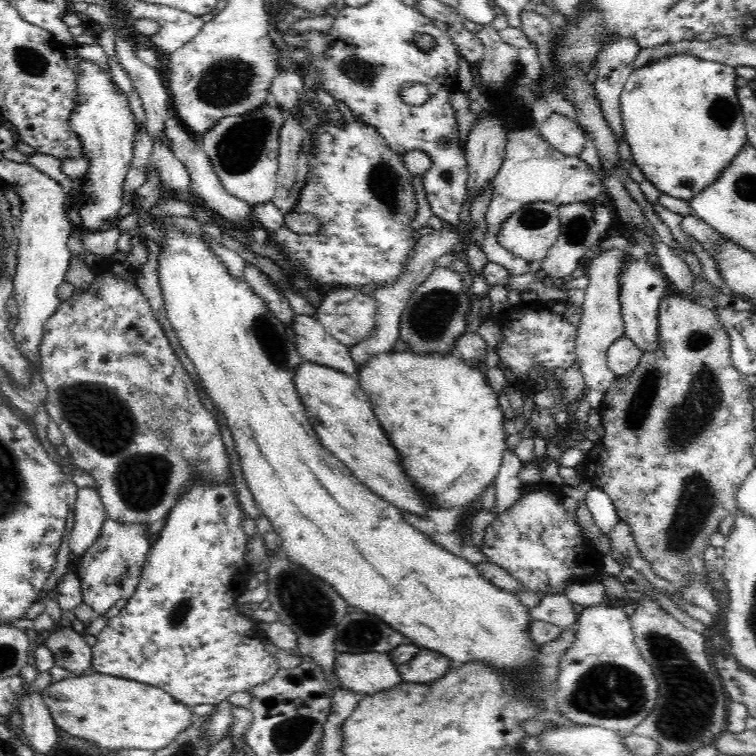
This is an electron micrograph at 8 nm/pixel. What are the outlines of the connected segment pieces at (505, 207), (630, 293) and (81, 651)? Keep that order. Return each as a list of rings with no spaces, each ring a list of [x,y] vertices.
[[[530,123],[525,126],[513,126],[507,132],[508,142],[504,152],[504,162],[500,166],[500,172],[496,174],[496,178],[492,180],[492,200],[486,212],[486,225],[488,232],[497,236],[501,224],[518,209],[528,206],[531,202],[551,202],[556,206],[572,204],[575,202],[588,202],[592,198],[598,198],[604,191],[603,182],[599,175],[592,170],[592,167],[584,162],[580,157],[566,156],[562,152],[558,152],[550,143],[534,133],[534,127]]]
[[[628,254],[628,260],[629,262],[621,273],[621,292],[619,295],[625,336],[630,338],[643,353],[656,352],[656,350],[660,350],[661,344],[658,335],[658,310],[660,302],[664,299],[666,286],[668,286],[667,276],[660,267],[654,268],[648,261],[637,259],[632,254]]]
[[[69,624],[57,626],[45,645],[52,651],[55,665],[68,670],[70,674],[80,676],[93,672],[92,647]]]

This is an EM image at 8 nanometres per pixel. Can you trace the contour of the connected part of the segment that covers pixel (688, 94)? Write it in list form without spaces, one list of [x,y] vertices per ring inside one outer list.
[[[690,54],[668,55],[648,62],[630,74],[620,96],[624,136],[635,164],[664,194],[688,201],[711,185],[733,161],[734,155],[747,144],[745,118],[734,83],[735,68],[709,62]]]

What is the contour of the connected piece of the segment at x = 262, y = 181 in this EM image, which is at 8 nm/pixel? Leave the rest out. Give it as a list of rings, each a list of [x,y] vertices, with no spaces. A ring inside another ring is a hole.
[[[267,102],[246,114],[221,118],[199,138],[224,189],[251,206],[268,202],[275,195],[283,117],[278,103]]]

